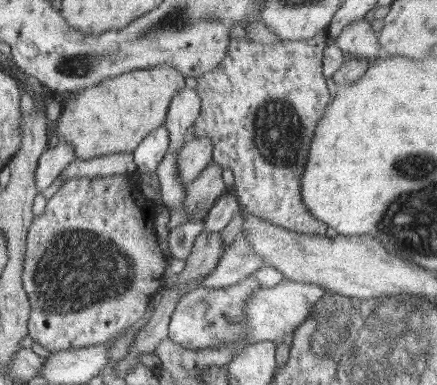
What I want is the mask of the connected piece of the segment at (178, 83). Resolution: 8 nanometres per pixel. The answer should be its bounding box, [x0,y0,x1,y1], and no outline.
[50,64,185,160]

